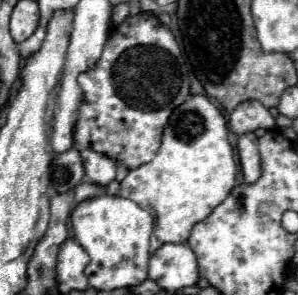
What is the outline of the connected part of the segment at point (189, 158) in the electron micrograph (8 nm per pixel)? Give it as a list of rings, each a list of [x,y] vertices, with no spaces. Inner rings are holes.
[[[191,95],[169,117],[153,161],[135,167],[121,181],[121,197],[133,199],[155,217],[151,255],[165,243],[185,243],[193,225],[205,221],[235,185],[237,165],[227,139],[227,121],[205,97]]]

